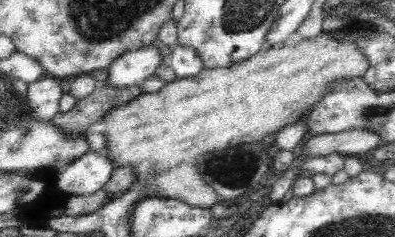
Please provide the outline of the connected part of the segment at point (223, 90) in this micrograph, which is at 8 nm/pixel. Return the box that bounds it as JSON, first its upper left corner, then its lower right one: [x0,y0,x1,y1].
[99,34,369,210]

